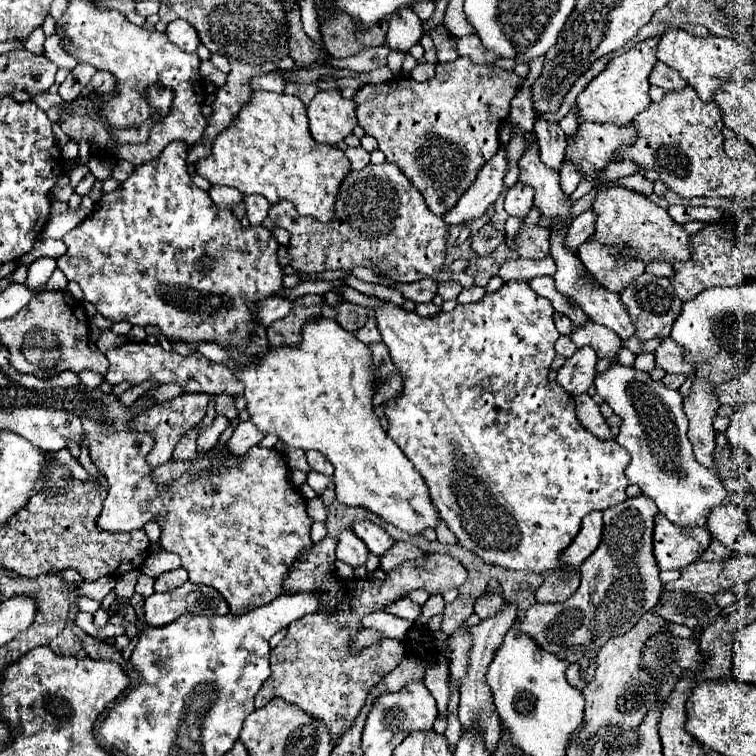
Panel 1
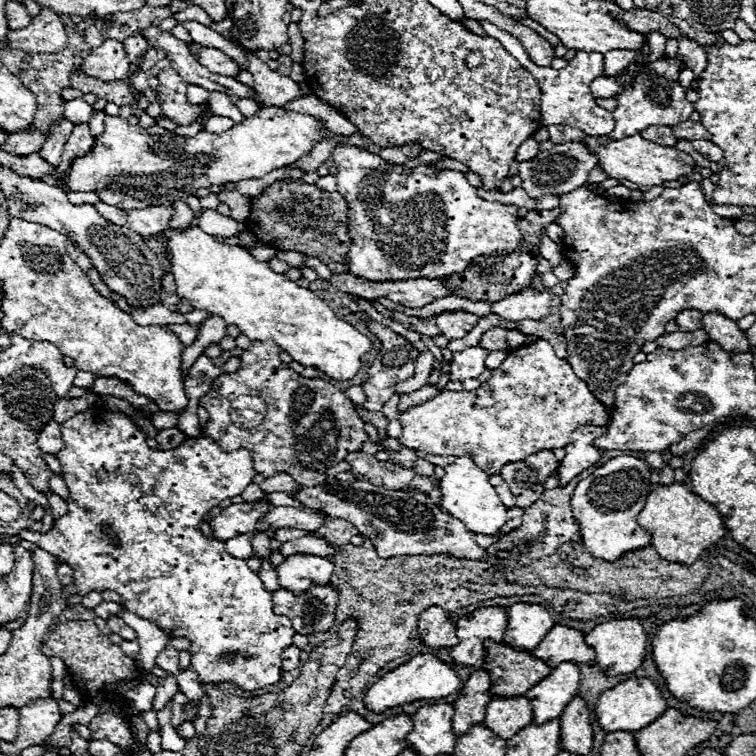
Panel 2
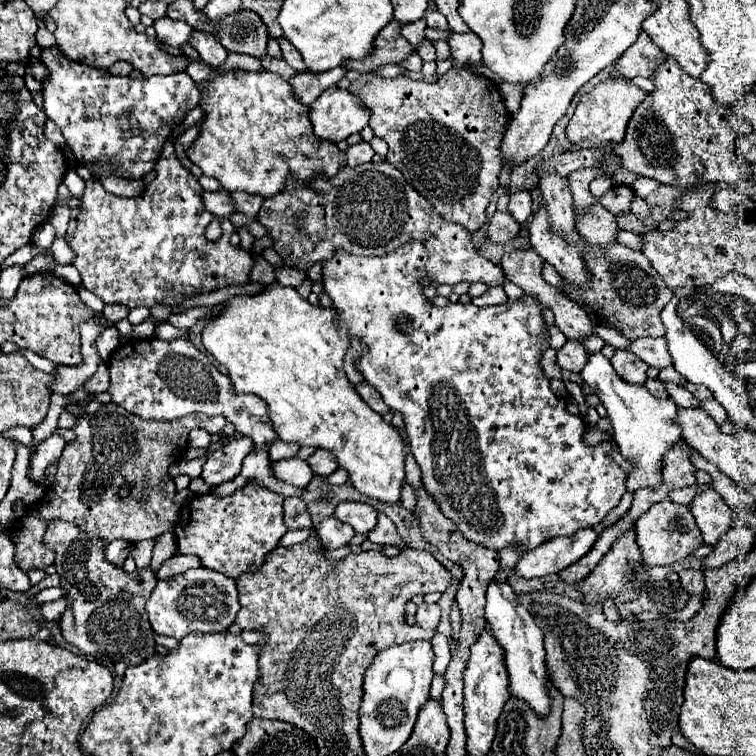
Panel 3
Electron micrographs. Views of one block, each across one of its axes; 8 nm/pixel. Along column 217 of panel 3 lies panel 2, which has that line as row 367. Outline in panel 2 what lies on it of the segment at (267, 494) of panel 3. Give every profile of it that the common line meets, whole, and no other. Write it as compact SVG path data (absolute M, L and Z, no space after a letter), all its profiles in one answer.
M546 340L516 348L508 358L492 370L492 376L474 392L448 392L416 404L398 416L402 424L400 444L414 450L428 450L430 454L452 454L476 456L476 464L488 474L500 474L506 462L518 462L538 450L556 450L568 444L568 436L578 426L604 426L606 410L590 394L588 386L574 374L570 364L554 354L554 348Z

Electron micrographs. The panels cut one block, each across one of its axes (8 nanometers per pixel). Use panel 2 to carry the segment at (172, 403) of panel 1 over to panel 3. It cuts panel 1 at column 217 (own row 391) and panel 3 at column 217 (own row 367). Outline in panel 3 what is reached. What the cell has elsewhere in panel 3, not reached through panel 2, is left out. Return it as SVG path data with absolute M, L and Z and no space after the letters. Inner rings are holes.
M114 402L103 404L95 415L80 416L78 424L72 428L76 438L66 444L60 456L54 488L46 492L46 496L38 504L28 506L24 516L12 528L12 536L16 542L16 564L22 570L28 570L28 568L46 568L54 562L54 552L48 552L48 548L44 548L42 544L46 522L50 518L74 522L80 530L88 532L90 536L100 536L106 542L112 542L116 538L124 538L128 542L140 542L174 530L180 518L182 506L178 506L174 500L176 486L174 486L174 480L166 476L166 470L170 464L182 458L188 442L188 432L192 428L206 428L206 432L210 434L218 434L224 426L226 426L226 418L206 416L206 414L184 416L184 418L178 418L176 422L150 422L144 418L136 418L134 414L128 414L124 408L120 408ZM124 486L128 486L130 492L138 492L138 494L128 494L126 498L122 498L118 492ZM144 494L148 496L148 502L144 508L138 508L138 498Z

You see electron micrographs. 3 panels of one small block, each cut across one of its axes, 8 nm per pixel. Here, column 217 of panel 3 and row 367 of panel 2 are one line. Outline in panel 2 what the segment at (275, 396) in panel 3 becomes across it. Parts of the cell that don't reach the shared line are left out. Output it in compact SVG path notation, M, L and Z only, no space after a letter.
M188 226L184 230L166 228L162 230L162 234L156 234L156 238L168 240L166 256L170 260L172 276L176 280L176 294L180 298L186 298L192 304L192 308L220 316L226 324L238 326L238 330L250 340L274 340L296 362L304 366L314 366L336 380L348 380L356 376L356 372L362 366L360 358L372 348L372 342L368 336L360 334L348 322L336 318L330 306L324 300L320 300L314 292L298 286L296 282L288 280L284 274L276 274L268 266L268 262L254 260L254 256L246 248L218 242L214 236L202 232L198 226Z

